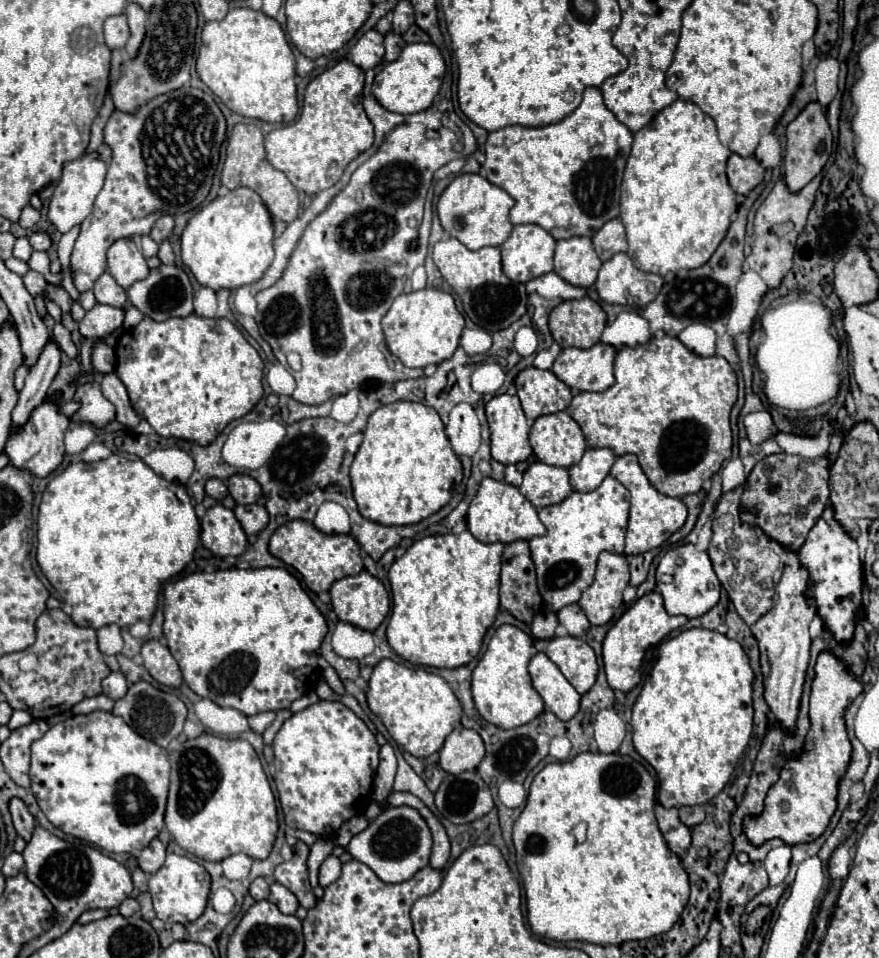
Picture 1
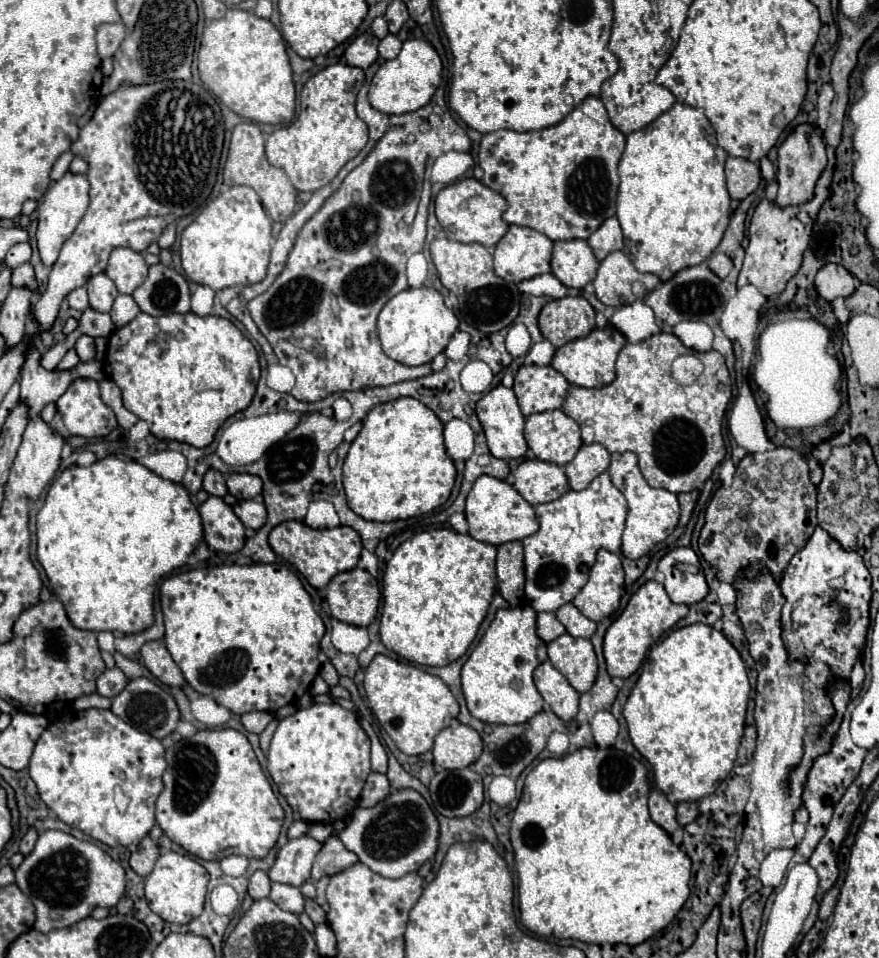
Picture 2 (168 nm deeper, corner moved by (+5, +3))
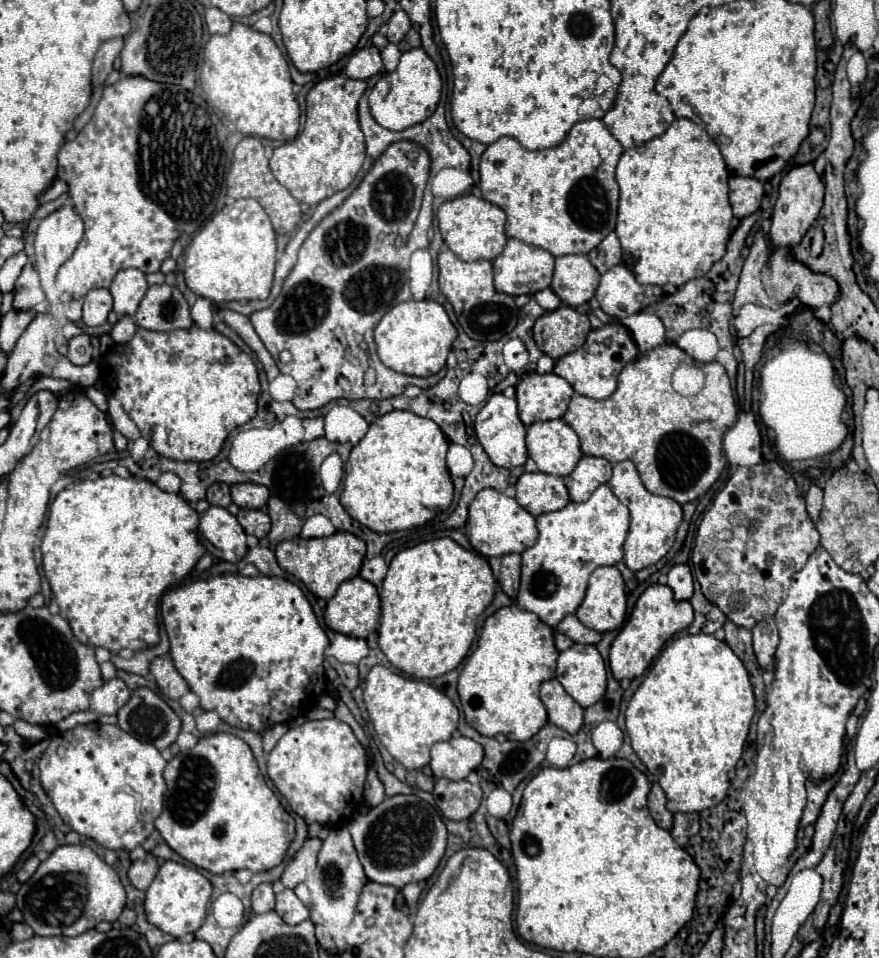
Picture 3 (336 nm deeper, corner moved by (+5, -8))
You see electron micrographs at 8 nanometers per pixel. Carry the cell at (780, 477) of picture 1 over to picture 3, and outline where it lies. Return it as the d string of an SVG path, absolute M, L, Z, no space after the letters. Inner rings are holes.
M762 463L756 467L738 467L728 479L726 487L716 495L712 507L704 513L704 519L696 533L696 545L692 549L694 575L702 587L704 597L716 605L732 623L744 629L752 629L758 621L776 613L786 599L790 579L818 548L820 535L814 521L806 513L804 497L798 493L794 479L776 463Z

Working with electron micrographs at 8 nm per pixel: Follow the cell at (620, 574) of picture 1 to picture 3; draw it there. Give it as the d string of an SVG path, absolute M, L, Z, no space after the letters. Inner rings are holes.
M598 567L588 581L588 591L576 617L598 633L618 629L626 619L626 585L618 567Z

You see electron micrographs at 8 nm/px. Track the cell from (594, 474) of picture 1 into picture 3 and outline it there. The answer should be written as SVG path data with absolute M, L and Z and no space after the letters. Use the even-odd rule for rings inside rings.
M584 455L578 461L576 469L568 477L564 477L564 483L568 487L572 501L586 501L592 495L592 491L598 485L608 483L610 477L612 477L612 465L606 459Z

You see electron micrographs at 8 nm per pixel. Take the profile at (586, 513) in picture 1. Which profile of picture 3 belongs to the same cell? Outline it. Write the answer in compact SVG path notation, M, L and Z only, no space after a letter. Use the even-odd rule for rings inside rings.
M600 485L592 493L592 497L584 503L568 503L560 511L538 515L536 525L540 535L538 541L522 553L522 581L516 595L516 605L524 611L536 613L546 625L556 627L566 615L574 613L580 607L592 571L600 565L616 565L622 561L628 523L630 523L628 507L618 501L618 497L610 491L608 485Z

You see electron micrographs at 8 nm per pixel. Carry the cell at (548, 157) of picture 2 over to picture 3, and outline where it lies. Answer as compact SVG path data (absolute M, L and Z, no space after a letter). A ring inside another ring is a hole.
M600 119L580 121L572 127L566 141L544 151L528 151L516 139L502 137L488 145L480 161L480 189L486 201L498 205L508 215L506 235L528 245L542 247L554 257L570 253L590 253L616 227L618 183L614 179L622 145L610 135Z

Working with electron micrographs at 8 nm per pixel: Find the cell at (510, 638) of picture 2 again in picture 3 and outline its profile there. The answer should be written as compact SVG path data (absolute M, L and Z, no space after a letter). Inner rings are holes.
M516 605L502 607L484 621L476 651L472 651L464 663L464 669L458 677L458 695L464 709L466 723L474 727L480 735L496 737L504 735L508 741L528 741L534 737L546 723L546 707L542 705L538 691L540 685L556 675L558 649L554 645L554 629L538 619L536 613L522 611Z

